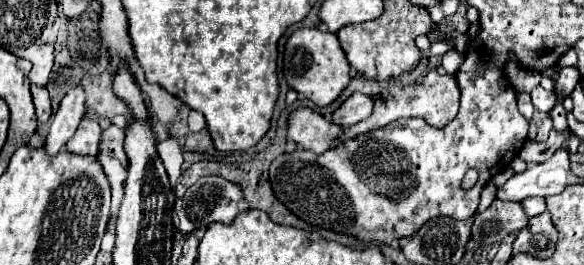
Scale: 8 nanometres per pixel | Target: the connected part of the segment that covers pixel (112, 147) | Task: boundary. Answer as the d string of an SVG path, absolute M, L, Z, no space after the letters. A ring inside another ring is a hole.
M111 124L109 128L103 130L99 148L101 148L101 150L107 150L111 156L115 156L115 158L127 168L127 166L129 166L129 160L127 160L127 154L125 154L123 144L125 144L125 132L123 132L121 128L117 128L117 126Z

